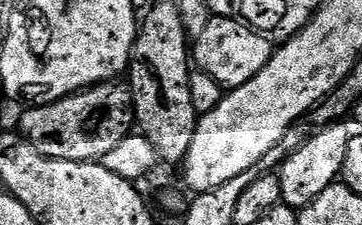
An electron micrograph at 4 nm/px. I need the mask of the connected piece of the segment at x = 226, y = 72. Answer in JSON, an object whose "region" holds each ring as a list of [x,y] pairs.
{"region":[[[213,16],[207,22],[207,30],[203,30],[203,34],[192,45],[191,56],[200,71],[211,74],[215,82],[232,90],[251,82],[251,78],[255,78],[255,74],[267,66],[274,51],[274,41],[266,33],[250,28],[236,18]]]}

